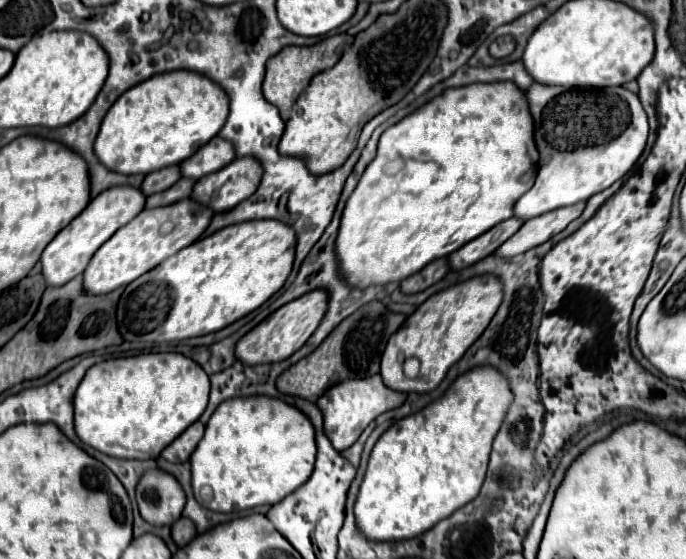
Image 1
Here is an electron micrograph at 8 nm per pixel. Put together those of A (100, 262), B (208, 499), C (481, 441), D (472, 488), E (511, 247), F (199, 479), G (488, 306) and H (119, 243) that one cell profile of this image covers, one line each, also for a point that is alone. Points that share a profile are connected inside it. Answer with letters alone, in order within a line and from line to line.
A H
B F
C D
E
G

